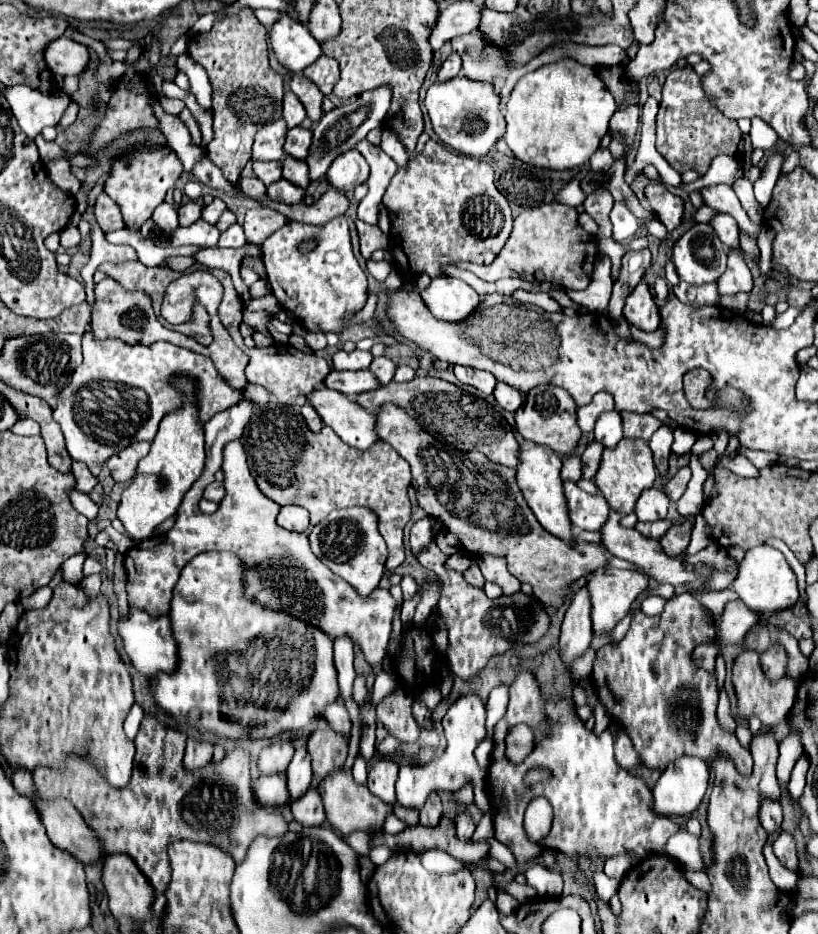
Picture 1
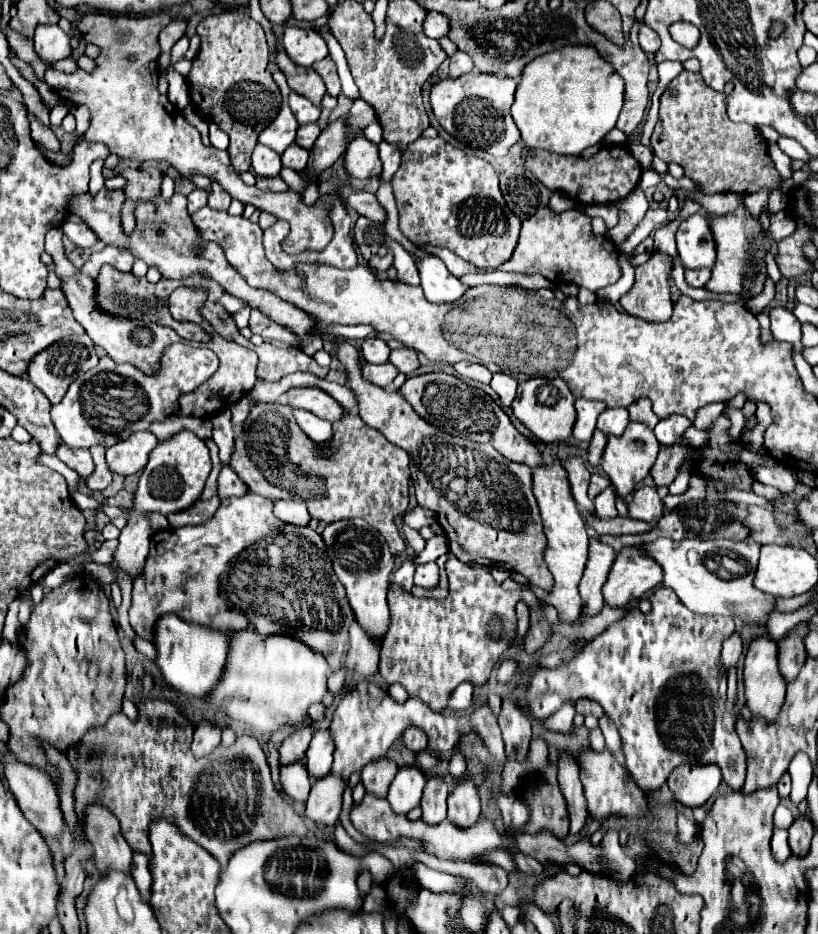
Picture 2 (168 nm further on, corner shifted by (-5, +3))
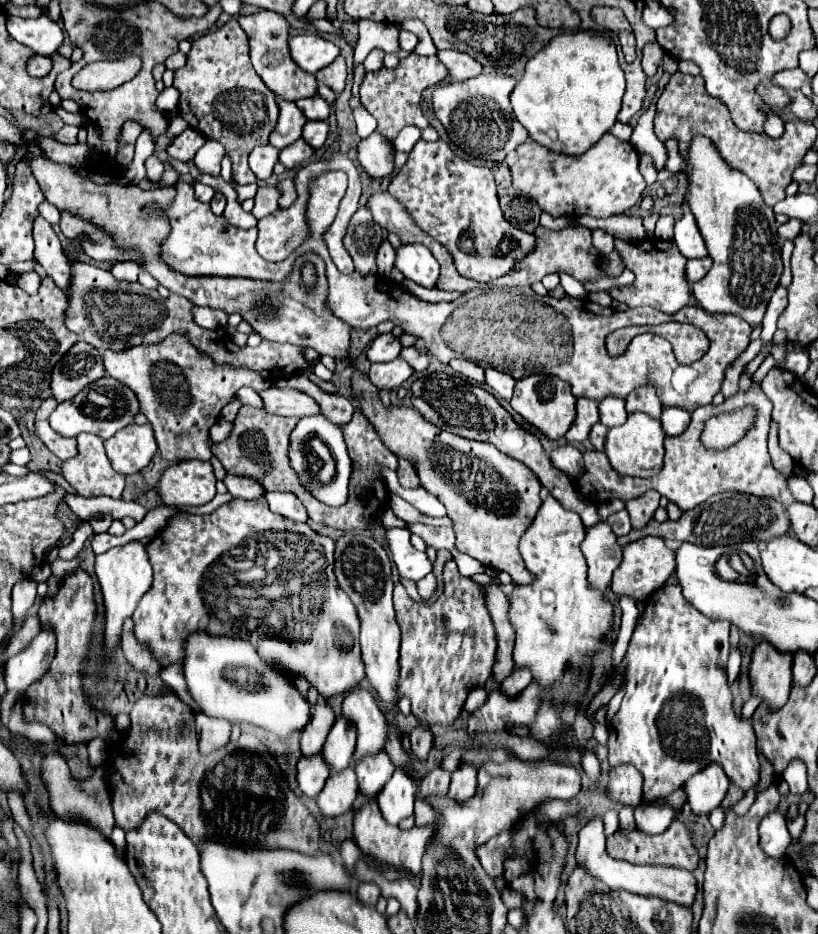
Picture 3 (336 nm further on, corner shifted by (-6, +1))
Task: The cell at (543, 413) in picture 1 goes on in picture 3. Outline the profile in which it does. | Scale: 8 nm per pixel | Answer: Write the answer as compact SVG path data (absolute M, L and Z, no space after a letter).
M530 375L516 381L514 397L510 401L512 409L520 413L530 425L540 429L548 439L562 439L566 435L566 431L570 429L576 417L574 403L576 403L576 397L570 391L570 383L552 375Z

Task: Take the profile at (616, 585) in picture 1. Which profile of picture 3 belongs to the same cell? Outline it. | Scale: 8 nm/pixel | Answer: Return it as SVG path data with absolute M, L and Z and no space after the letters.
M656 537L638 539L638 541L628 543L624 547L624 559L622 559L620 567L614 571L610 589L618 597L626 595L626 597L632 597L636 601L646 601L648 595L652 595L654 591L658 591L666 583L666 579L674 573L674 567L676 567L674 551L666 549L662 539L656 539Z

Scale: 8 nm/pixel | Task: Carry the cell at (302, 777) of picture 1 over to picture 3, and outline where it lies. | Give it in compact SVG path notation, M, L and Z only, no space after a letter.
M344 717L336 719L332 731L328 733L328 737L322 745L324 761L330 765L330 769L334 773L338 773L350 765L354 745L356 745L356 729L352 727L352 723L348 723Z

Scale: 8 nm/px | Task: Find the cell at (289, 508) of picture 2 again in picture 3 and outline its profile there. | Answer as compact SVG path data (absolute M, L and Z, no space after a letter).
M266 493L264 497L270 505L270 511L276 515L282 515L292 521L306 521L308 519L306 509L296 495L292 495L292 493Z

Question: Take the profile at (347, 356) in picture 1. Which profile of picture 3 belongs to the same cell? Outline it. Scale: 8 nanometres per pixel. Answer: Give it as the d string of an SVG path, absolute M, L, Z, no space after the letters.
M378 335L372 345L368 347L368 361L370 363L388 363L400 355L400 341L392 335Z

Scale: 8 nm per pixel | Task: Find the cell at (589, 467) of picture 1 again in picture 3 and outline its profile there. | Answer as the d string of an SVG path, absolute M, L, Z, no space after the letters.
M596 423L590 431L590 443L594 447L594 451L604 451L604 439L606 439L608 429L602 423Z

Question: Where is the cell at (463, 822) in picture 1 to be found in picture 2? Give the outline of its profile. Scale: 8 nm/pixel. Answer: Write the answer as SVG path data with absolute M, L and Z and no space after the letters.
M463 779L457 783L453 793L449 795L449 821L455 821L459 827L473 825L481 815L481 801L473 781Z

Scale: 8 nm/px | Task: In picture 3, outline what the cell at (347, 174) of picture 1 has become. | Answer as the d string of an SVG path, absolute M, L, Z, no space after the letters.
M372 133L358 145L358 163L370 177L388 177L394 169L394 151L380 133Z

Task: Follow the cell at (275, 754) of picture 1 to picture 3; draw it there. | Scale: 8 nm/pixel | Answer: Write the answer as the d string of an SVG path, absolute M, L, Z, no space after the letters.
M320 697L318 703L312 705L312 709L310 709L308 725L300 733L300 751L304 757L320 753L320 747L322 747L328 731L332 729L332 723L334 723L334 713L328 707L326 699Z

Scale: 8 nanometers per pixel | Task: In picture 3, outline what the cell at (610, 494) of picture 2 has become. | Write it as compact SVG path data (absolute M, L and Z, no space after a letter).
M616 511L612 513L606 523L612 527L612 531L616 531L616 535L628 535L630 533L630 517L628 517L628 511Z

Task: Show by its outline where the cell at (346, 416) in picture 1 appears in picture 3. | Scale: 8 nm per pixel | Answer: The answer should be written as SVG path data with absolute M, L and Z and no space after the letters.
M270 387L260 393L264 399L264 409L272 415L282 417L304 417L304 415L318 415L320 405L306 393L296 389L278 389Z

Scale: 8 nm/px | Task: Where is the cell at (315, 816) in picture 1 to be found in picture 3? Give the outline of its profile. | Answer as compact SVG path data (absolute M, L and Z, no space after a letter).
M348 767L328 777L316 803L324 817L338 817L338 815L344 815L352 807L356 795L358 795L356 775L354 775L354 769Z

